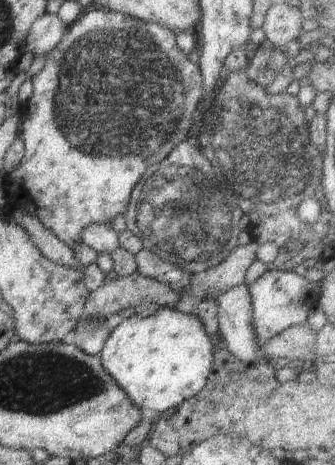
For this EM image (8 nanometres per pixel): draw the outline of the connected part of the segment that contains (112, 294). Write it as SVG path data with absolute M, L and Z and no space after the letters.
M136 271L132 275L116 278L115 280L106 279L96 290L89 292L82 318L91 318L92 316L101 318L104 316L108 319L118 311L126 309L126 307L136 307L144 301L160 306L174 307L180 300L180 297L180 292L173 290L168 284Z

